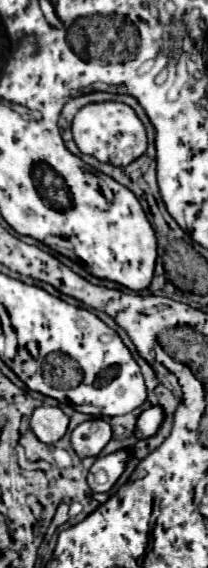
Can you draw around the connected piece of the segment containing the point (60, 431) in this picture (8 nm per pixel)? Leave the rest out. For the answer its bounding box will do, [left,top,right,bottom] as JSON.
[32,405,68,445]

